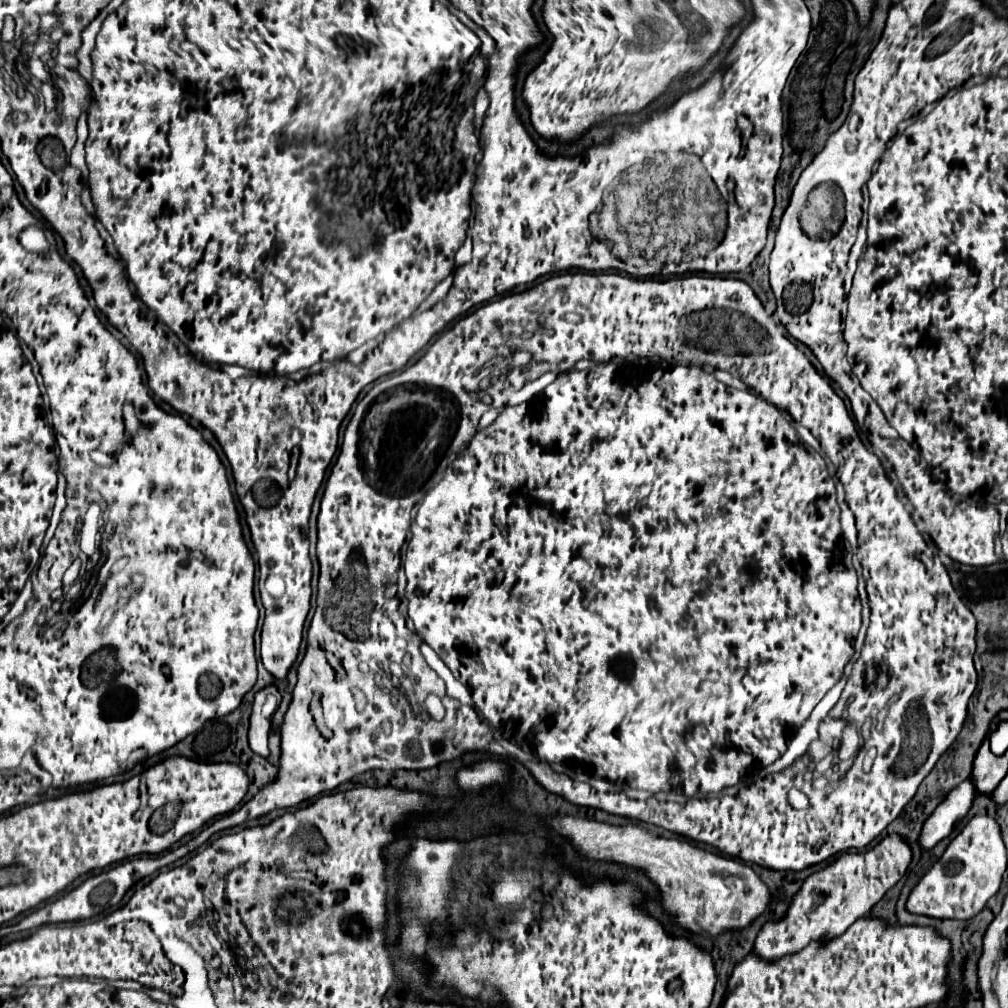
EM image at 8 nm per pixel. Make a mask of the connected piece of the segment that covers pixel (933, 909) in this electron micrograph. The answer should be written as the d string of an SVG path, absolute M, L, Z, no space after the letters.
M975 816L953 838L943 856L913 888L907 906L909 912L933 918L969 920L979 914L987 900L999 890L1003 872L1007 868L1007 848L1001 838L1001 826L989 816Z

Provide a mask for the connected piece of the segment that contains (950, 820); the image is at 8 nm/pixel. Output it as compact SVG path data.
M971 778L961 782L957 788L953 788L947 794L947 798L935 808L935 812L929 816L929 820L925 822L921 838L919 838L921 846L925 850L929 850L939 840L949 836L951 830L955 828L955 824L967 816L975 798L977 798L977 788Z

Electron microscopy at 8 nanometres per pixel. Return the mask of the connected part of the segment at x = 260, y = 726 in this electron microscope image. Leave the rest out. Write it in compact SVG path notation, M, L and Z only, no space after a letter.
M267 686L263 690L259 690L255 694L255 700L253 700L253 712L251 712L251 726L249 726L249 746L253 752L261 754L261 756L267 756L267 736L269 736L269 718L263 716L261 712L261 706L265 702L265 696L269 692L275 692L275 686Z

